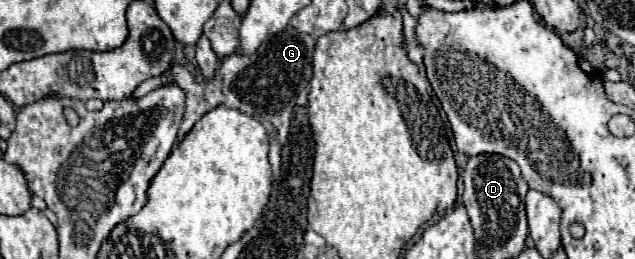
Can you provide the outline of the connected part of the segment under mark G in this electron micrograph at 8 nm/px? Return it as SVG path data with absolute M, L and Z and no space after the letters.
M288 25L284 31L272 35L268 41L264 41L252 55L234 53L228 59L224 59L224 65L216 71L214 79L196 83L194 77L186 71L182 65L172 65L166 73L152 77L141 83L132 94L134 99L140 99L155 88L167 83L175 83L186 93L185 112L180 125L178 141L186 137L186 133L192 129L192 125L210 109L216 105L226 105L232 109L238 109L246 115L260 115L262 119L270 121L278 133L280 143L288 137L288 125L292 119L292 109L296 105L298 89L304 81L304 87L310 81L310 69L312 69L312 55L314 55L314 43L316 39L308 33L296 31L292 25Z

